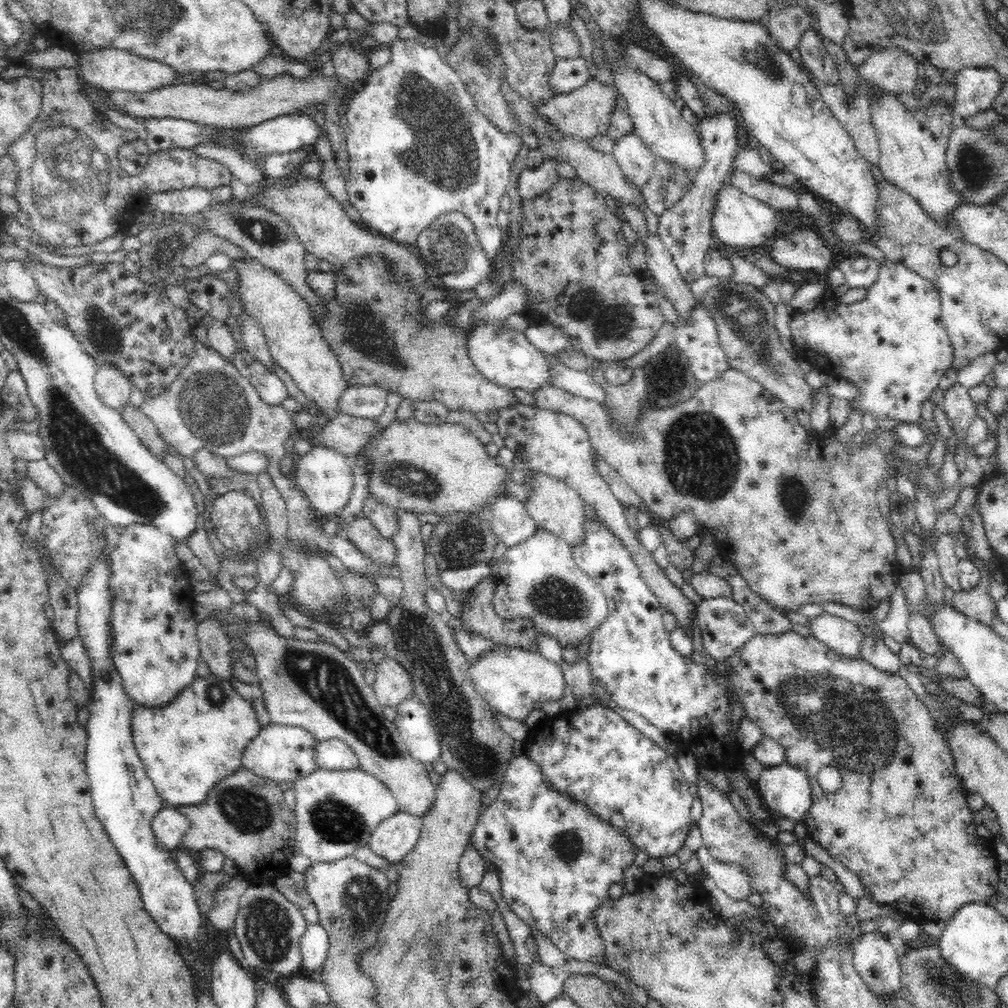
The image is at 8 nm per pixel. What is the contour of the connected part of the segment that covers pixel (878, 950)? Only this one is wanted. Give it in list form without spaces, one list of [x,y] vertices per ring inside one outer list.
[[[882,932],[860,934],[853,946],[853,966],[872,995],[892,1000],[903,986],[896,950]]]

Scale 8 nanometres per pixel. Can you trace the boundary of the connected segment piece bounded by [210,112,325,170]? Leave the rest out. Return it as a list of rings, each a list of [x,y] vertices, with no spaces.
[[[300,112],[283,115],[260,125],[245,127],[244,130],[245,134],[240,134],[240,131],[237,131],[237,129],[216,127],[216,138],[210,142],[210,145],[220,145],[220,147],[236,149],[236,151],[244,153],[259,170],[262,170],[259,162],[269,154],[284,154],[303,147],[311,148],[316,144],[316,140],[320,136],[325,135],[322,132],[322,127],[316,125],[316,122],[311,116],[306,116]]]

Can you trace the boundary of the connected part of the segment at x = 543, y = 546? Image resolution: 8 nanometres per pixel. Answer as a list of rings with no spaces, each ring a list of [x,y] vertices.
[[[539,529],[523,544],[508,548],[506,554],[499,560],[499,571],[496,576],[499,588],[496,590],[495,602],[492,607],[496,614],[503,619],[532,618],[536,634],[548,633],[554,637],[560,647],[577,647],[586,638],[591,638],[597,626],[607,615],[608,602],[604,592],[596,585],[590,576],[579,570],[575,558],[571,554],[571,547],[556,535]]]

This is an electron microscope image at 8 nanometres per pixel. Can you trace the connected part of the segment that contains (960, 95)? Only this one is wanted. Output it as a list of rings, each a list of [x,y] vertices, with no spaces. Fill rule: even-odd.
[[[964,68],[957,72],[955,116],[959,121],[989,110],[1002,90],[1000,75],[992,69]]]

